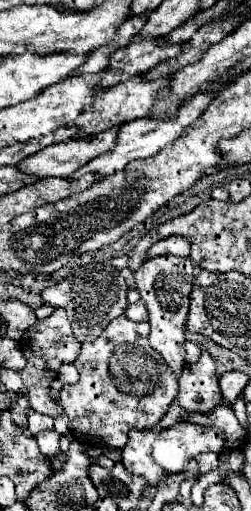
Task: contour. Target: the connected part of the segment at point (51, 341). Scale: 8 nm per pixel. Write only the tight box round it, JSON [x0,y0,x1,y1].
[19,310,79,416]

